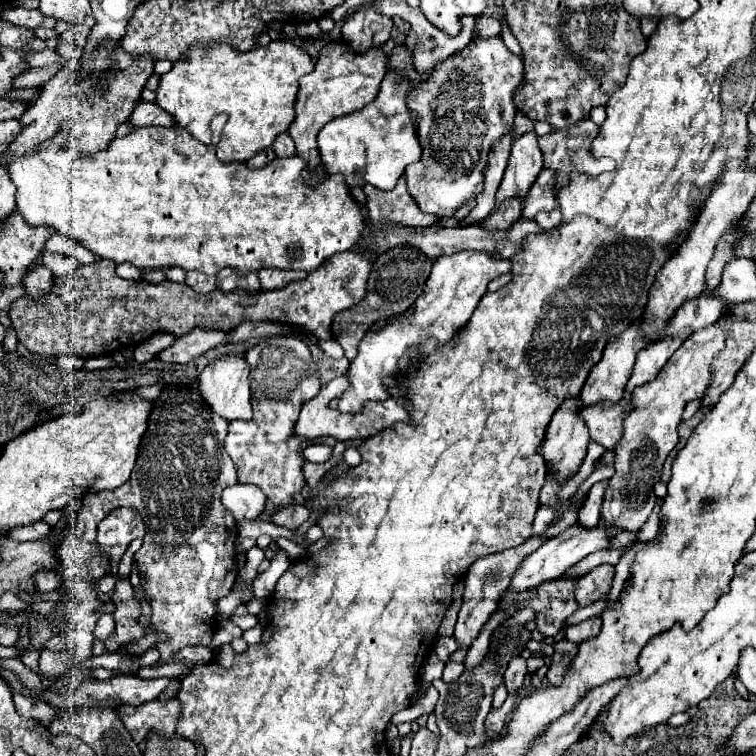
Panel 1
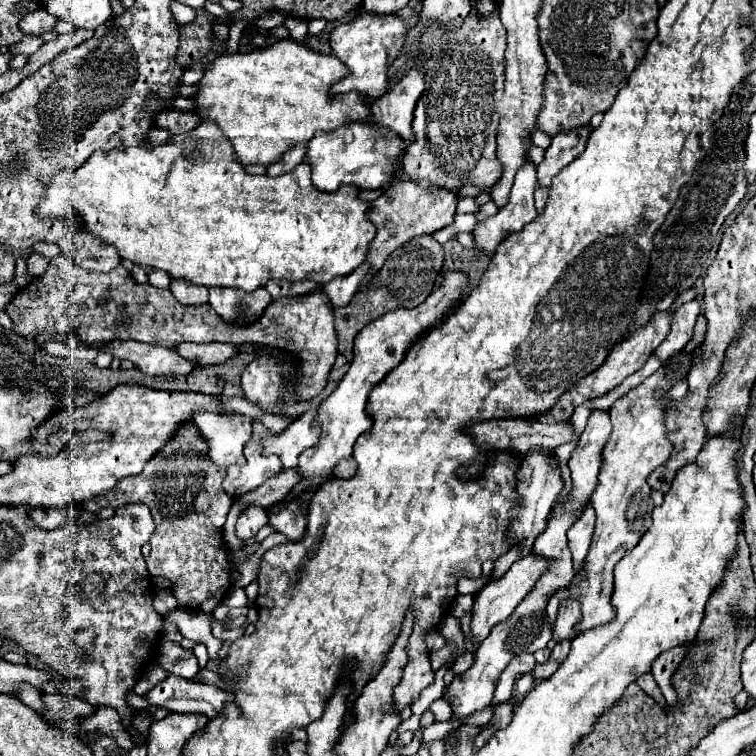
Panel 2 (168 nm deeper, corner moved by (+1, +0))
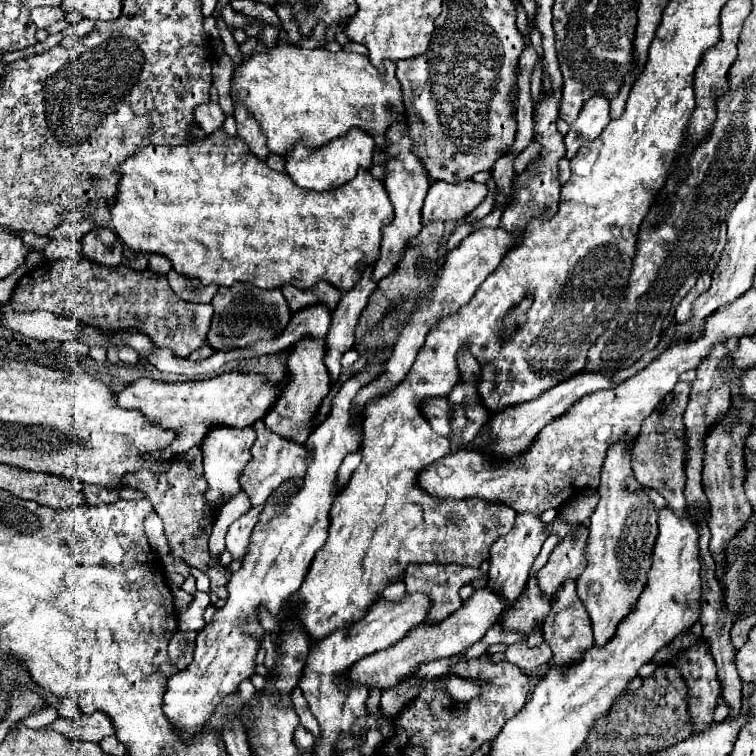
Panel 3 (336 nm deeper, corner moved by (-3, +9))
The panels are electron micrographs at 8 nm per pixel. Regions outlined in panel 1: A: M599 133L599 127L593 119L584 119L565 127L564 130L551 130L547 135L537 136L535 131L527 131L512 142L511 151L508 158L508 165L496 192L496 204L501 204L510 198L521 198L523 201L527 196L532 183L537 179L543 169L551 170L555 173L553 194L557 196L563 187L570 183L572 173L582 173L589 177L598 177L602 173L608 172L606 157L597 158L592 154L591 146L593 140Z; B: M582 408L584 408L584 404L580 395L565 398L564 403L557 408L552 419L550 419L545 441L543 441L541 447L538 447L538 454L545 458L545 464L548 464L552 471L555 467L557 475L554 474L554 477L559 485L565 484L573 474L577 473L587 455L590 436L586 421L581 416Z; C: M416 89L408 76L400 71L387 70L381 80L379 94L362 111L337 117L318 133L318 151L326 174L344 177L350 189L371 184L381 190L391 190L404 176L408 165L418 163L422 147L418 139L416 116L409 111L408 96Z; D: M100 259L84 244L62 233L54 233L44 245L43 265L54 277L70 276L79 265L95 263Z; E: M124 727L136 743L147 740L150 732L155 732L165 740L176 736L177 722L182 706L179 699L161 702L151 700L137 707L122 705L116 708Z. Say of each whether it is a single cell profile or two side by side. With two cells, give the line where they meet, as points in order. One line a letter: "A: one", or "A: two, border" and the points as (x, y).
A: two, border (539, 137), (537, 143), (544, 168)
B: one
C: one
D: two, border (44, 250), (65, 254), (80, 264)
E: one

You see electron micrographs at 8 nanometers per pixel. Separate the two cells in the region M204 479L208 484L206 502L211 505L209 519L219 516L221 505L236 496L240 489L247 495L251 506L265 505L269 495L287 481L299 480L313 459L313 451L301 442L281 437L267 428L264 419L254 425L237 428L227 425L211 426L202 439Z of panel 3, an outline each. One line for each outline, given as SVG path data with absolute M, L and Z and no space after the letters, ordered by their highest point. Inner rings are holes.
M264 419L256 420L253 426L257 436L251 448L252 460L244 467L239 477L240 487L247 495L252 507L265 505L269 495L279 489L280 485L286 484L287 481L301 479L301 475L308 469L309 461L313 459L313 451L307 444L272 432L270 428L267 428Z
M216 425L209 427L207 434L202 439L204 479L208 484L205 498L207 504L211 505L208 513L209 519L215 520L219 516L221 505L230 501L240 492L239 477L241 477L244 467L252 460L251 448L256 436L256 429L253 425L244 428Z

